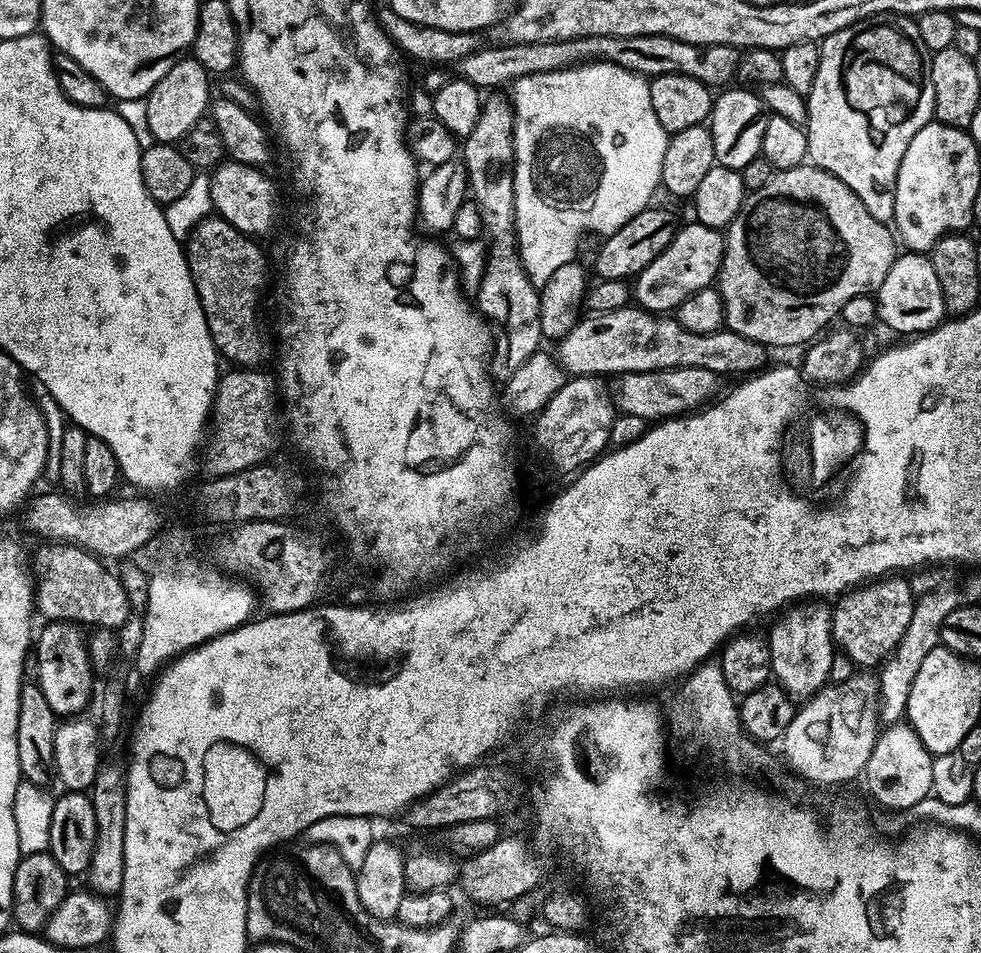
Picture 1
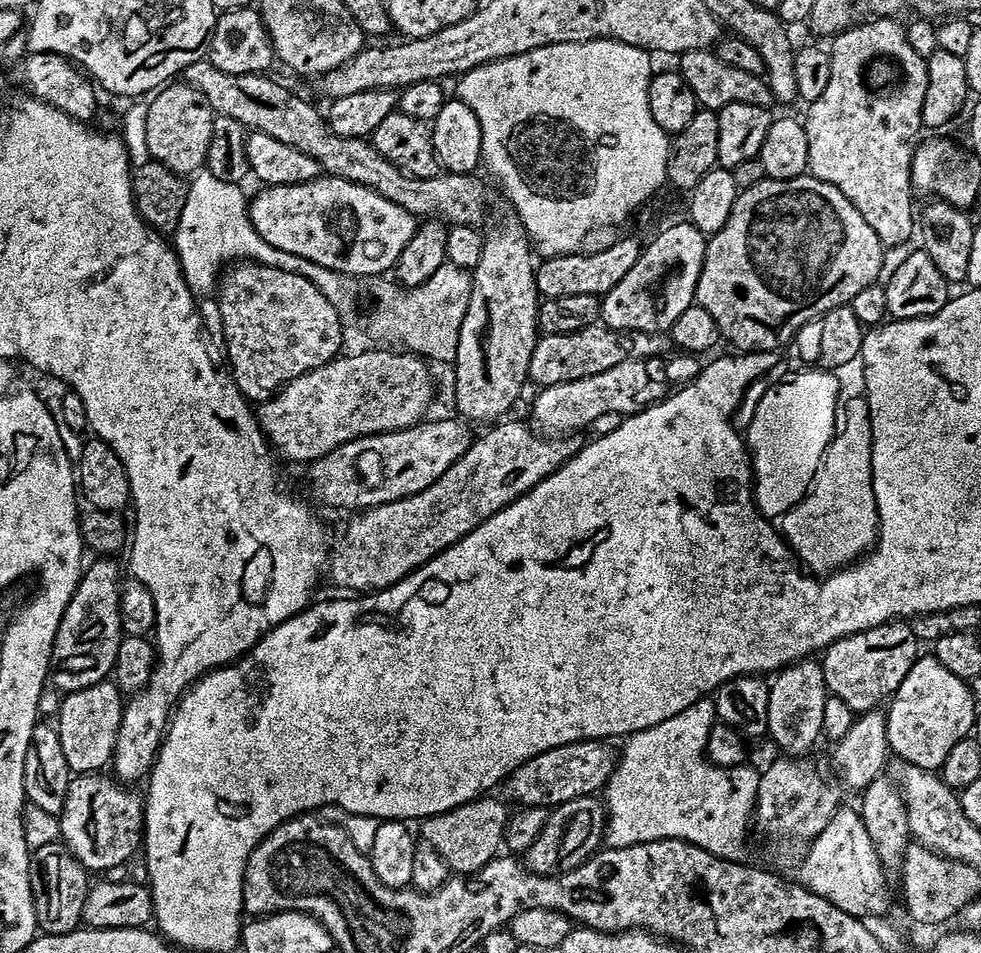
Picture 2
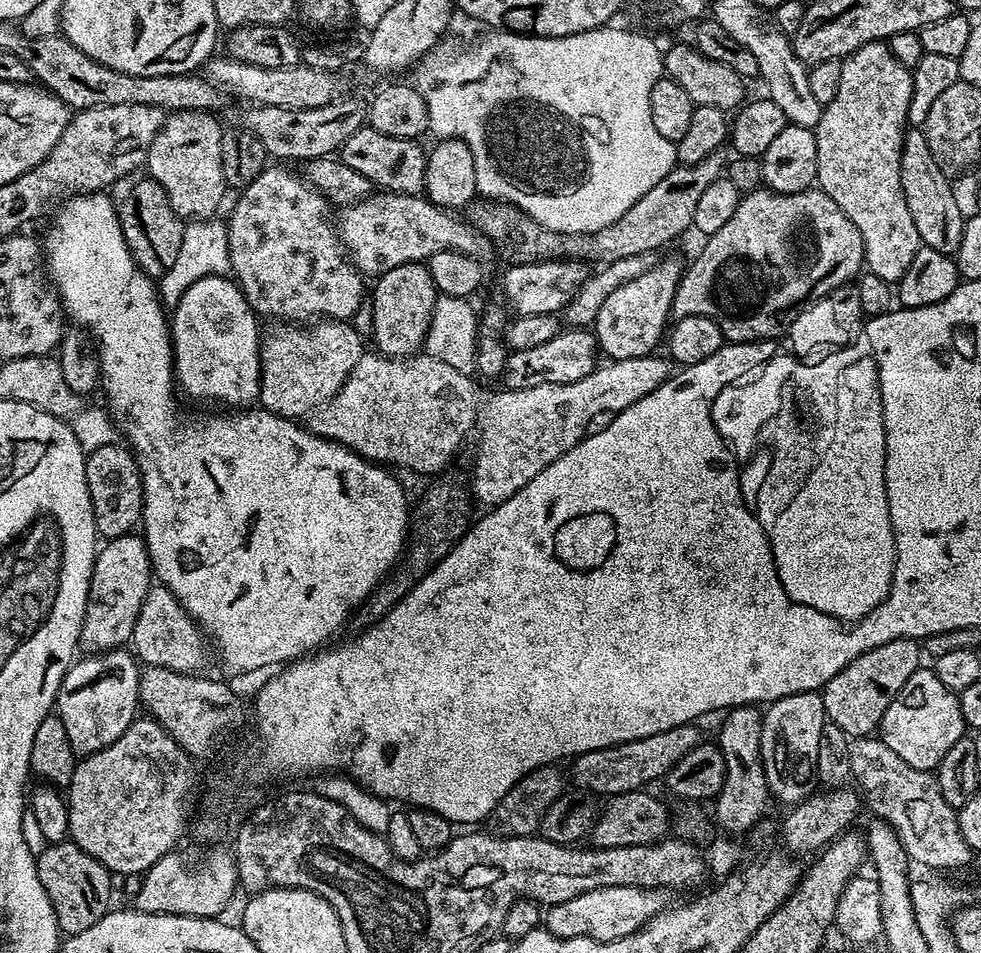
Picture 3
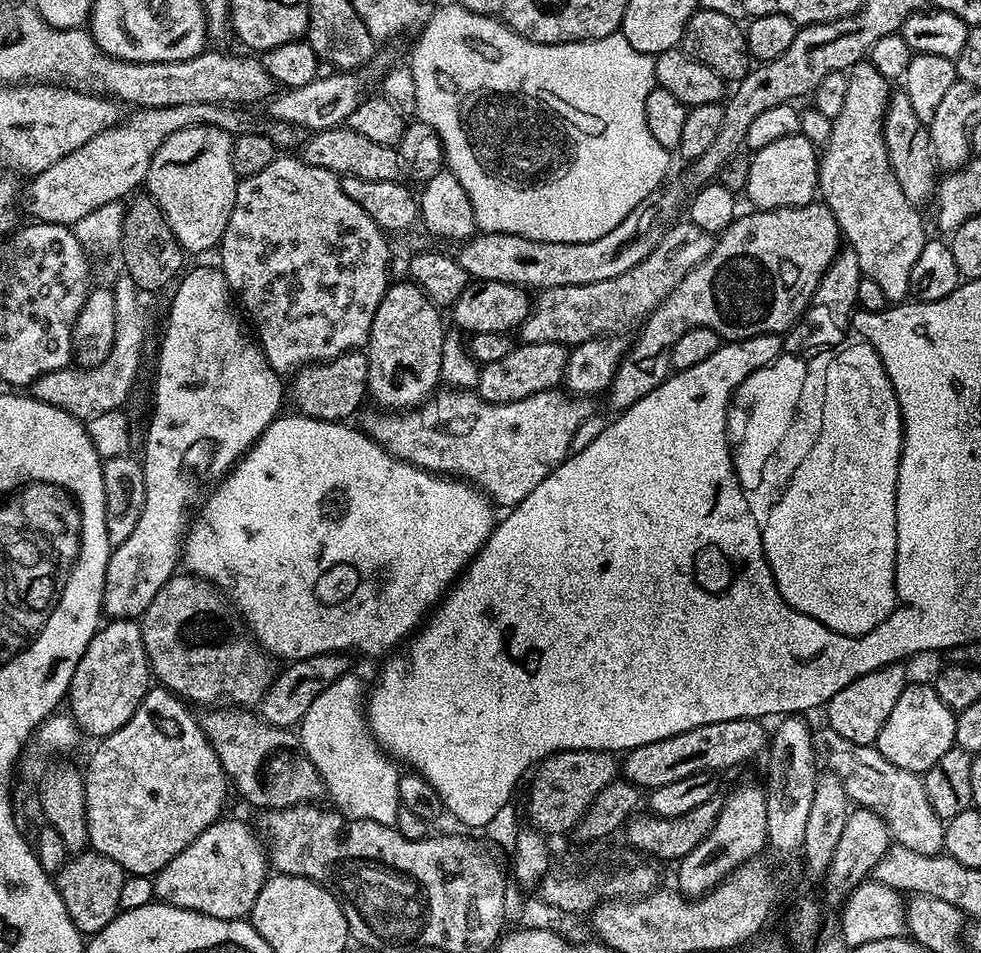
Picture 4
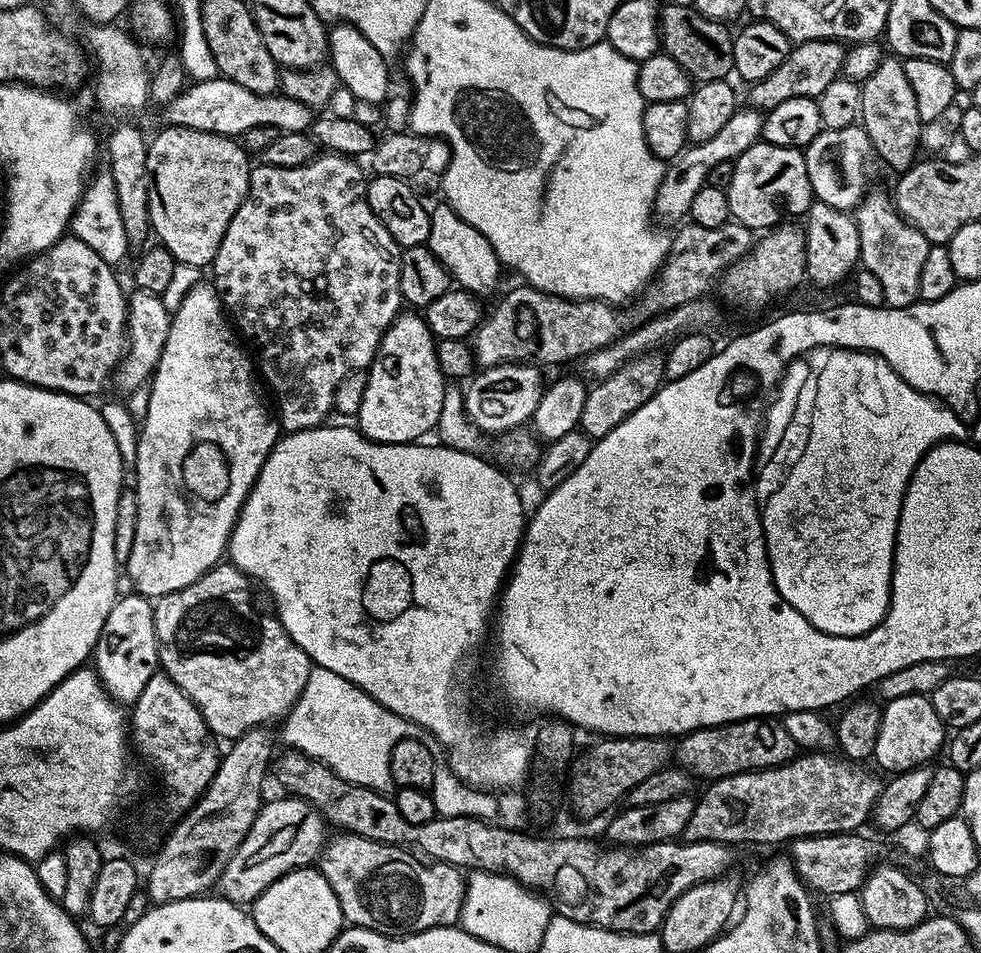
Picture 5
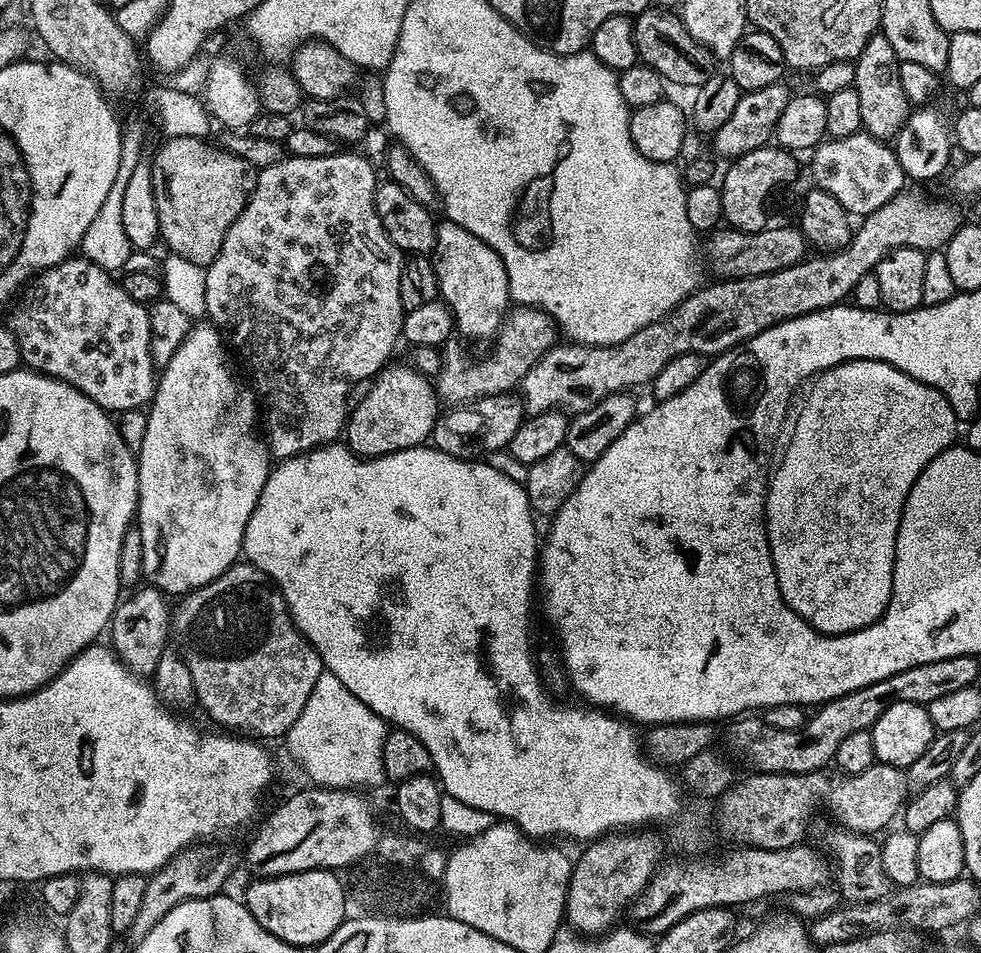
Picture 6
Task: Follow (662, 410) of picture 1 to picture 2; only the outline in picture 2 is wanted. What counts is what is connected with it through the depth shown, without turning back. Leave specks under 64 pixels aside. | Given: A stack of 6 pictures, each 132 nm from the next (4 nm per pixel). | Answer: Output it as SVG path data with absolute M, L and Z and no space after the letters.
M675 354L676 356L669 355L667 358L664 356L651 356L645 360L627 360L626 362L618 362L618 366L610 366L610 370L602 370L602 374L594 374L590 378L578 378L574 382L562 382L561 384L555 384L549 388L540 388L537 391L536 401L532 404L532 416L535 427L544 434L576 434L581 430L579 428L587 429L594 422L594 418L598 418L601 414L610 414L611 412L621 412L624 417L632 415L634 412L641 412L642 409L650 407L656 403L657 400L665 400L667 396L671 396L672 393L677 392L678 389L684 388L697 376L700 372L702 364L695 355L692 354Z

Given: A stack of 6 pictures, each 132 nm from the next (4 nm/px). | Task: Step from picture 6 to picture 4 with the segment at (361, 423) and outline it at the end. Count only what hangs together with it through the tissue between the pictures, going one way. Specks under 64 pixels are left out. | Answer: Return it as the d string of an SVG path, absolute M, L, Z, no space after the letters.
M389 283L378 310L374 310L374 322L370 326L366 355L368 358L368 396L376 399L384 410L411 410L424 403L437 391L441 383L440 367L442 366L443 342L446 327L440 321L441 309L426 298L424 291L416 284Z

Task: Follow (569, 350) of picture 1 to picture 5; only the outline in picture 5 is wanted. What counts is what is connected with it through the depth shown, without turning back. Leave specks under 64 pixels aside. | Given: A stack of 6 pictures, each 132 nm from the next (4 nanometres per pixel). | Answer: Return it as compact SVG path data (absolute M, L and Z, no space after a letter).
M532 362L480 368L463 389L464 410L468 419L484 434L510 432L513 428L527 425L546 387L546 380L540 377L539 371L541 369Z

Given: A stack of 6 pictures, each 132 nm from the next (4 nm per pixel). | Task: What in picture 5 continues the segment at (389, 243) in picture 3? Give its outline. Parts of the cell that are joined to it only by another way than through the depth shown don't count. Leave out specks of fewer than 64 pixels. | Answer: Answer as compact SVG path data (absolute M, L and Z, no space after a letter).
M751 106L745 109L745 112L744 109L737 110L730 118L730 122L726 122L726 126L722 126L722 130L718 130L714 138L710 138L710 142L685 147L684 151L665 167L664 181L658 186L654 205L655 215L661 225L679 225L688 216L690 202L694 202L694 194L698 194L698 190L702 190L708 183L710 170L714 170L718 162L735 161L736 157L761 139L764 131L764 116Z

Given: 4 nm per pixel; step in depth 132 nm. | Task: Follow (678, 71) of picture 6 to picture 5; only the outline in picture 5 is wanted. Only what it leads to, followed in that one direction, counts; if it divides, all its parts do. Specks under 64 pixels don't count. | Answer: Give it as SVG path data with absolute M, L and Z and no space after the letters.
M668 2L660 8L660 46L674 62L687 70L693 81L722 80L733 71L733 33L727 23L706 18L695 7Z

